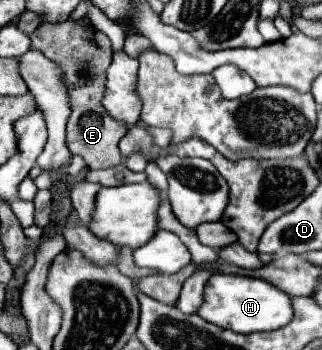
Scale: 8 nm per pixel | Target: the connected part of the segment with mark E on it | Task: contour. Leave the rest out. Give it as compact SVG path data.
M68 19L68 21L62 21L62 25L46 25L46 29L34 31L30 39L32 39L32 49L40 49L52 63L56 63L60 67L62 83L68 87L72 113L70 113L68 125L66 125L66 139L68 139L70 153L80 155L88 163L88 169L106 169L106 167L118 165L122 161L118 141L124 137L124 133L128 129L126 129L126 125L114 121L100 103L104 89L106 89L106 69L112 63L110 39L106 35L102 35L92 23L86 23L84 19Z

